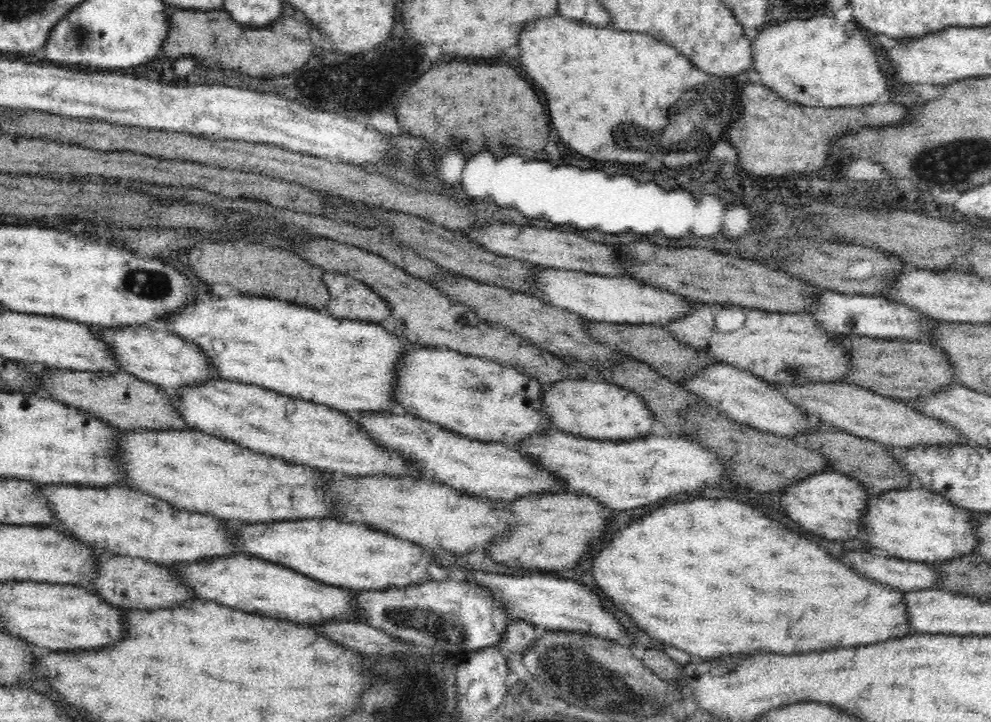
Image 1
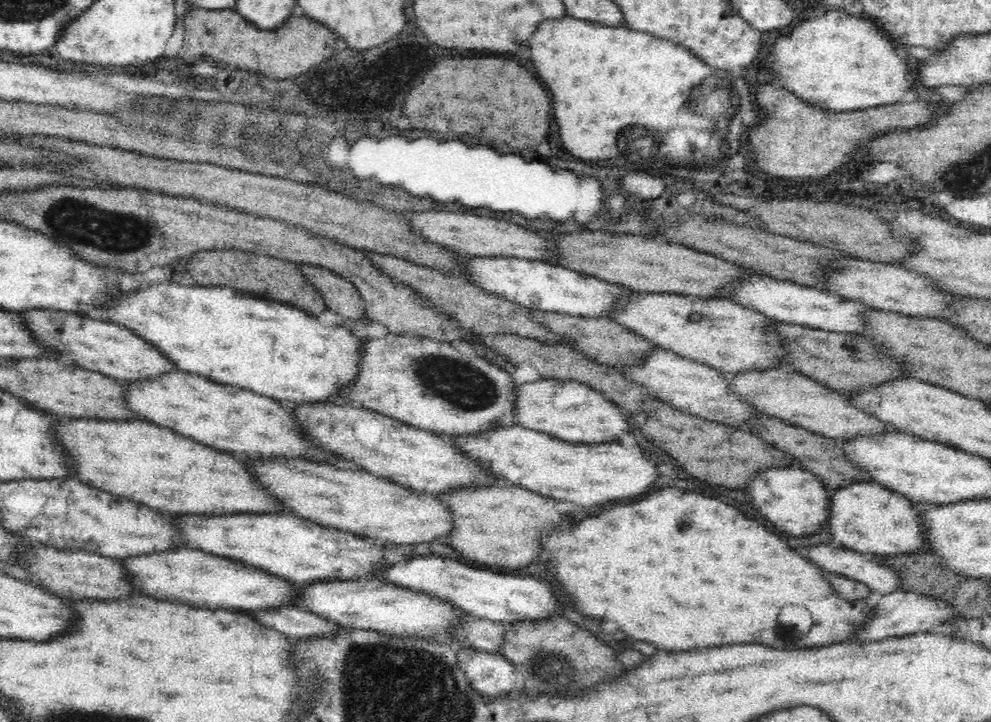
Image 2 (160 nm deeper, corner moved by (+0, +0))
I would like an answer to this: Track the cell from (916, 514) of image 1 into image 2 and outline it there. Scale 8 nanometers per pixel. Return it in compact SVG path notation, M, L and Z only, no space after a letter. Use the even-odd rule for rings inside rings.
M856 482L832 492L832 514L830 530L835 543L852 550L858 550L872 556L894 556L898 554L932 553L934 543L928 537L928 527L922 517L922 508L910 497L896 489L887 489L878 482Z

